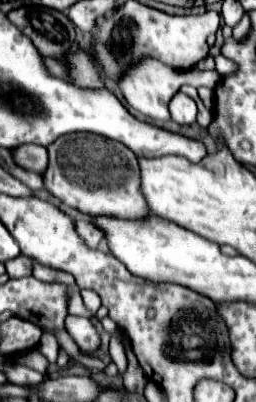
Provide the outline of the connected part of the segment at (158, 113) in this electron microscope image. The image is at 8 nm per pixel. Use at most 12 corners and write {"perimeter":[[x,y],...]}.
{"perimeter":[[139,60],[119,88],[125,100],[155,120],[181,86],[211,89],[217,71],[179,71]]}

